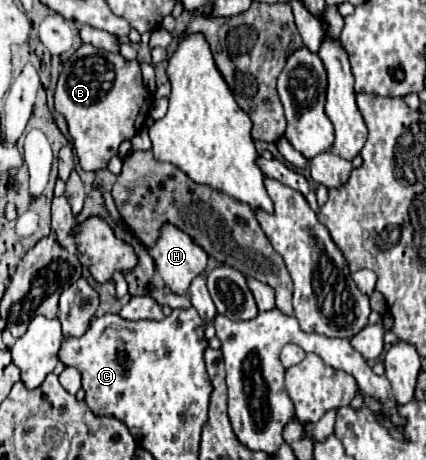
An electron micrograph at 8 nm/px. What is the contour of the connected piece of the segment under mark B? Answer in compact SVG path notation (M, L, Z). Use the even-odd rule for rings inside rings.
M82 44L68 62L62 64L62 72L58 78L58 88L54 94L56 110L66 118L68 130L74 142L74 150L78 154L80 166L84 170L100 170L106 168L108 160L116 156L122 140L130 140L146 122L146 116L152 108L152 94L144 88L140 66L136 60L128 62L120 54L112 54L106 50L98 50L90 44Z

